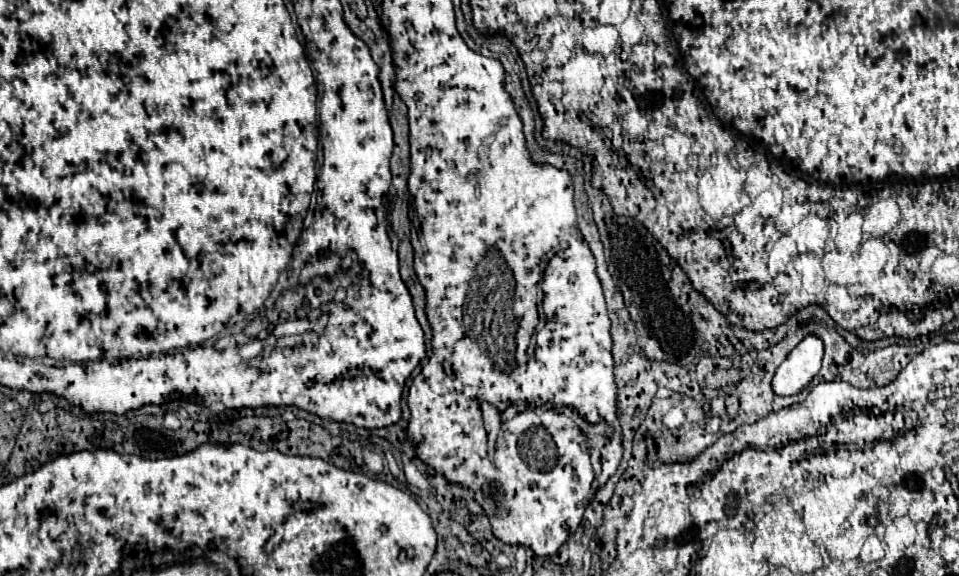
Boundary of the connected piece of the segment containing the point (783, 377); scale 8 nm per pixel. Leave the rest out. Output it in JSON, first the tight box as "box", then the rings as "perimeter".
{"box":[773,334,823,396],"perimeter":[[[815,334],[805,336],[783,360],[773,376],[773,392],[791,396],[801,392],[817,374],[823,360],[823,340]]]}

